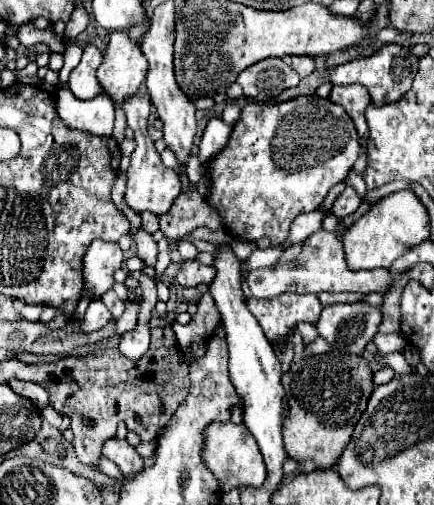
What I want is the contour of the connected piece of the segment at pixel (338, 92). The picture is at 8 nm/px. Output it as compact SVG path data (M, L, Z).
M334 85L328 99L346 109L346 113L356 123L360 143L364 147L366 139L368 139L368 127L366 127L366 119L364 119L364 109L370 105L370 95L368 95L366 87L360 87L360 85Z

